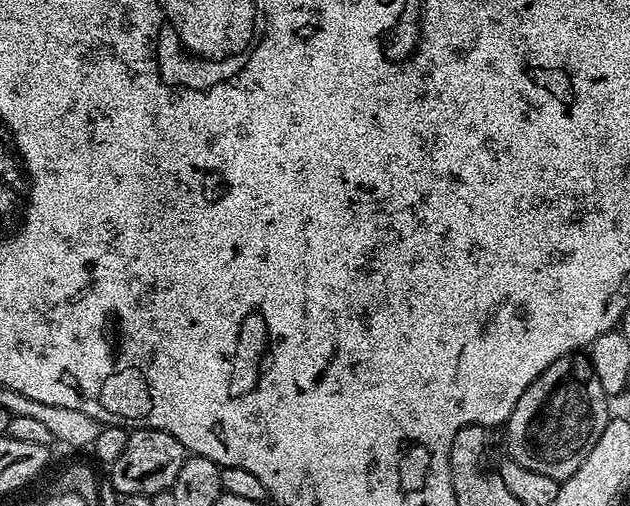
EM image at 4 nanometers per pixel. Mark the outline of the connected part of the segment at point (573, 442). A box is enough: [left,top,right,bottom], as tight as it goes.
[507,354,609,482]

